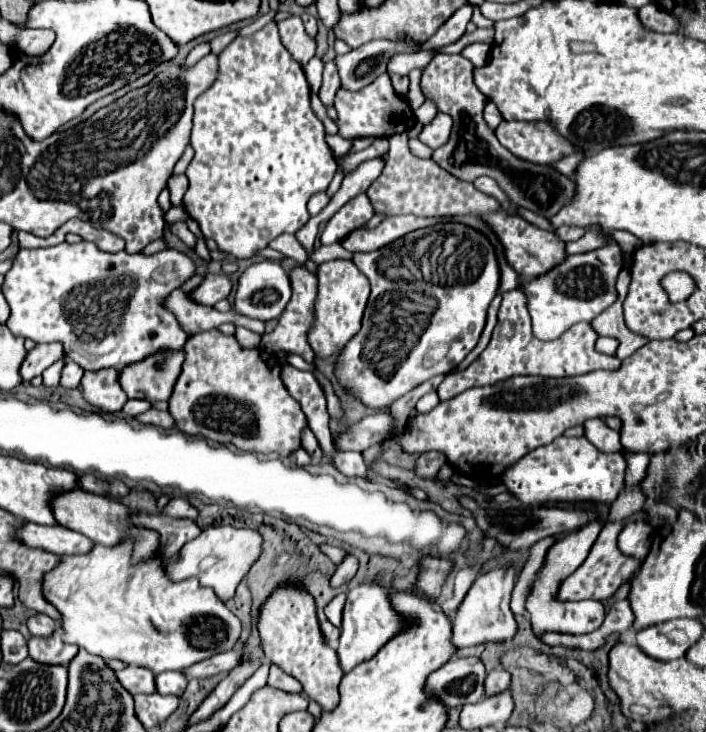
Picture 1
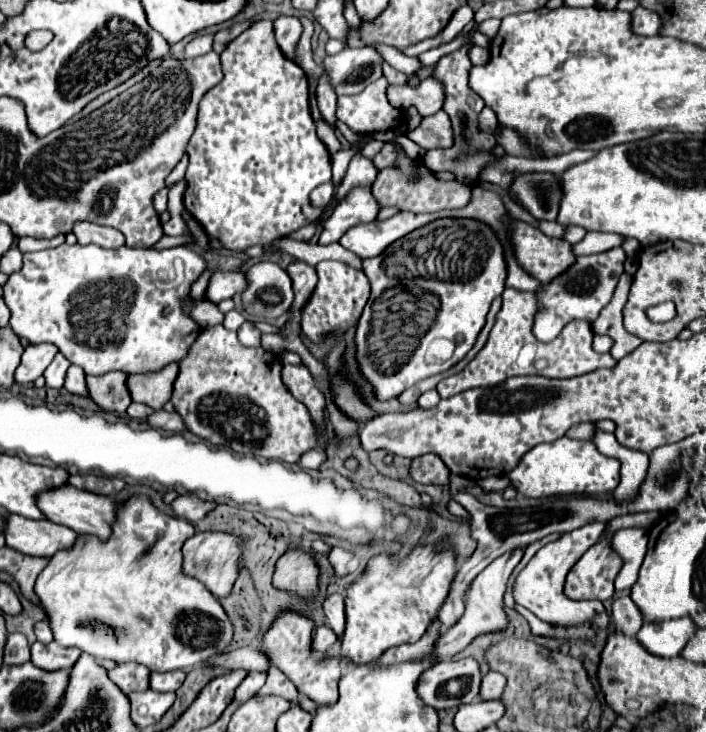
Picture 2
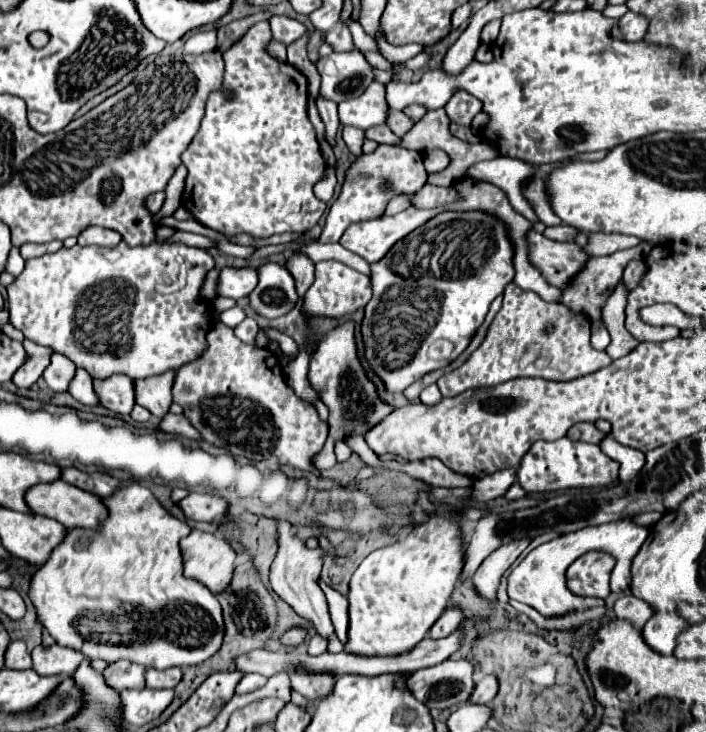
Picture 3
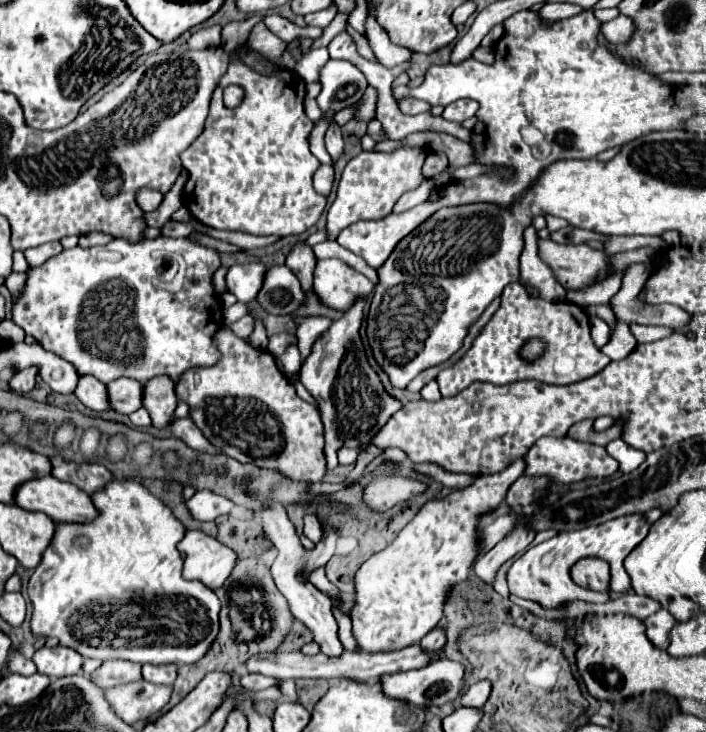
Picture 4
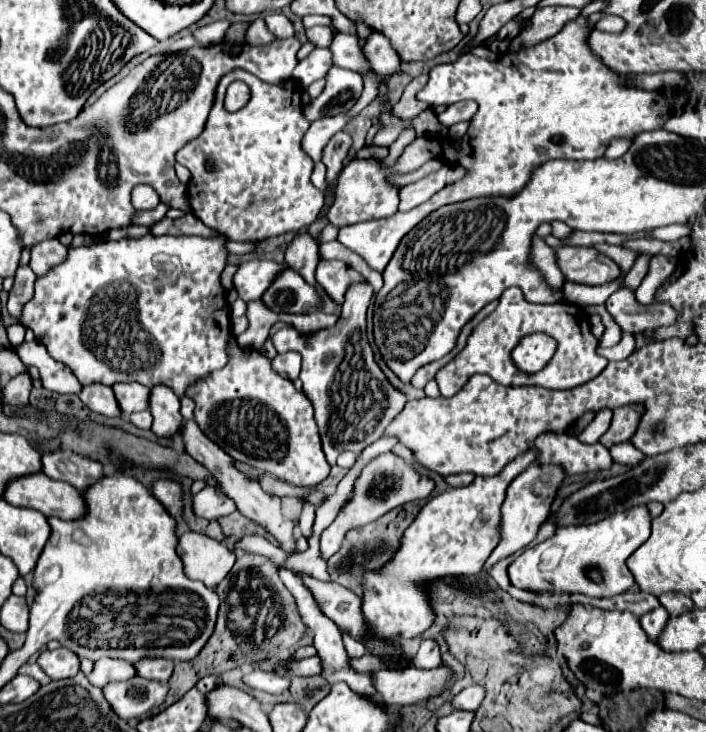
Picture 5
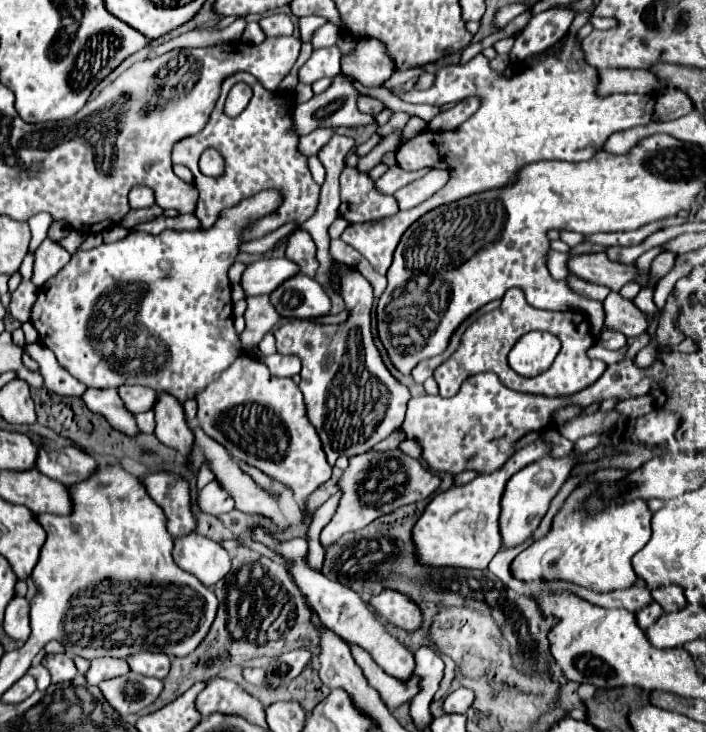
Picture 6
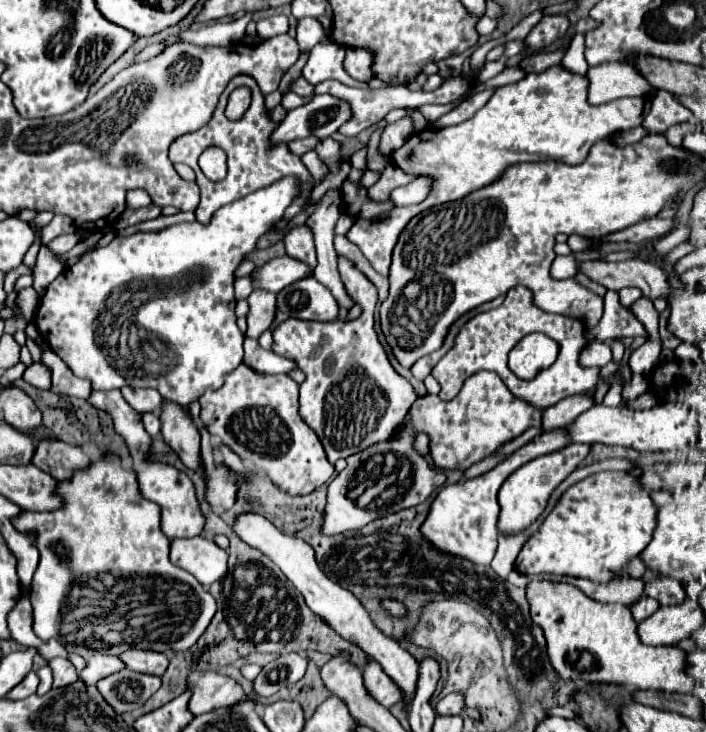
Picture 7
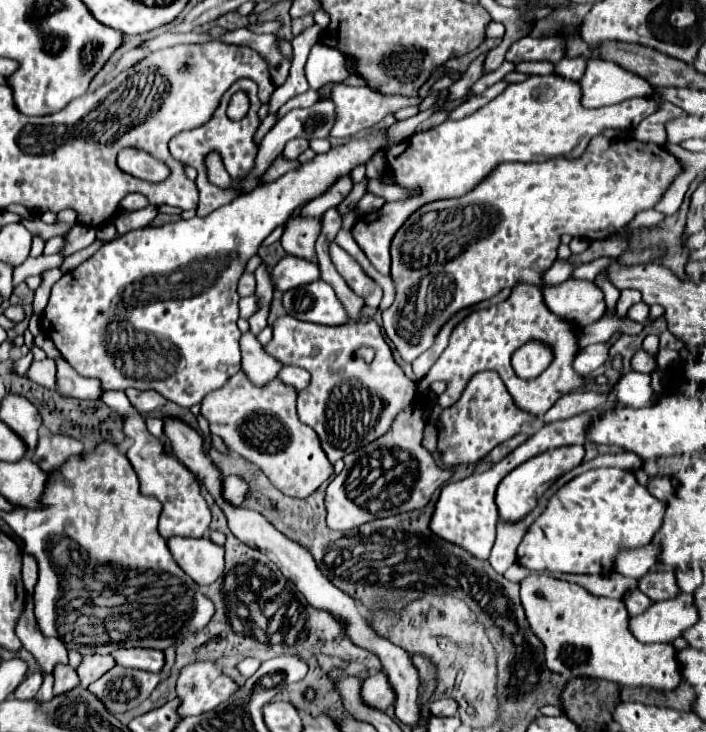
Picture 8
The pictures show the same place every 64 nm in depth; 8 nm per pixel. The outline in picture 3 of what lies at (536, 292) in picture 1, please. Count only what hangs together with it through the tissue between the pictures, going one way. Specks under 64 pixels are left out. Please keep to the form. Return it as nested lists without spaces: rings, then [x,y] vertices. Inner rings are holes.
[[[638,244],[636,248],[620,250],[620,252],[614,252],[614,254],[610,254],[610,256],[598,256],[598,258],[594,256],[594,258],[590,258],[590,260],[588,260],[588,266],[586,266],[580,274],[576,274],[576,278],[572,280],[572,286],[568,286],[568,288],[562,292],[560,302],[562,302],[562,304],[568,304],[568,308],[570,308],[572,312],[576,312],[576,314],[582,314],[582,312],[584,312],[586,318],[598,320],[598,318],[600,318],[600,310],[602,310],[602,306],[604,306],[606,298],[608,298],[608,292],[620,282],[620,274],[624,272],[626,264],[628,264],[630,260],[638,260],[638,258],[642,260],[642,258],[646,258],[646,256],[650,254],[650,250],[652,250],[650,244]]]

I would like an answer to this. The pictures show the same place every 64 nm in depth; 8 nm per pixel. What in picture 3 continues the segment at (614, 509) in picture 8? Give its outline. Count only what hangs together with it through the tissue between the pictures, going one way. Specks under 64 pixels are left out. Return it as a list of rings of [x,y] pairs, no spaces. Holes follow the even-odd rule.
[[[622,518],[618,522],[608,522],[608,524],[578,530],[576,534],[558,536],[558,538],[546,542],[546,544],[540,544],[532,552],[528,552],[526,558],[510,572],[508,596],[514,598],[514,600],[530,604],[532,608],[536,608],[544,616],[560,616],[560,614],[568,614],[568,612],[580,610],[580,608],[604,606],[602,598],[578,596],[566,586],[568,566],[590,550],[602,550],[616,560],[616,566],[614,566],[610,579],[611,591],[622,592],[630,588],[630,562],[632,562],[632,558],[636,556],[636,550],[640,550],[642,542],[646,538],[648,538],[648,528],[638,526],[632,518]]]

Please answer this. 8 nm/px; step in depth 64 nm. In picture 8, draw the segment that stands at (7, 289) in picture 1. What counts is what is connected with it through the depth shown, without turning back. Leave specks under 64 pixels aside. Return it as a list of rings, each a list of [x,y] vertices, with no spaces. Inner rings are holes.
[[[386,128],[370,130],[364,138],[352,138],[326,154],[316,154],[310,162],[288,170],[274,182],[260,184],[256,190],[234,198],[204,218],[194,216],[158,228],[144,226],[102,246],[78,268],[66,272],[52,288],[50,302],[40,316],[44,336],[54,342],[64,360],[68,360],[80,376],[100,378],[104,390],[156,390],[182,408],[200,404],[208,392],[218,390],[240,372],[238,340],[242,332],[236,326],[240,300],[238,280],[248,260],[272,230],[282,226],[300,206],[322,196],[334,182],[348,176],[356,166],[366,164],[376,152],[386,150],[390,144]]]

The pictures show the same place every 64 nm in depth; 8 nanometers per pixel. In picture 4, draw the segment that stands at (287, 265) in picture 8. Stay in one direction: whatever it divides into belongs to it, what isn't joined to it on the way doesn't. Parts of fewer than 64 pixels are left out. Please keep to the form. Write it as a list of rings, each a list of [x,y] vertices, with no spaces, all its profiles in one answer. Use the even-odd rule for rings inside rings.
[[[252,262],[252,264],[236,264],[228,270],[226,276],[226,284],[228,290],[232,294],[236,294],[236,298],[240,302],[250,302],[256,300],[262,284],[264,284],[264,274],[266,274],[266,266],[262,262]]]

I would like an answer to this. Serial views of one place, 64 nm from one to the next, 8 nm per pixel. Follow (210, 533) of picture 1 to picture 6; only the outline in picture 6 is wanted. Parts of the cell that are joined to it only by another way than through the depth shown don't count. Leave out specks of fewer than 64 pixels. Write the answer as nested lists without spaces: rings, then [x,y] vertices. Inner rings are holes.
[[[200,534],[176,538],[172,558],[182,570],[194,574],[208,588],[230,570],[230,554],[218,542]]]

